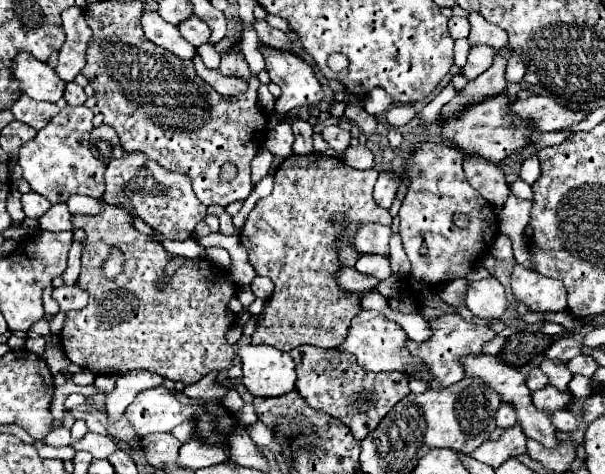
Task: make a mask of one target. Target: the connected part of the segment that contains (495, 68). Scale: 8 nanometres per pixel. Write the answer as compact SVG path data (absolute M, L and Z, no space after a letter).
M510 47L500 49L500 53L494 57L494 65L488 71L484 71L484 75L480 75L476 81L468 81L468 85L448 105L442 107L442 117L456 115L458 111L462 111L470 103L476 103L480 99L502 93L506 89L504 65L508 63L508 53L512 53Z

